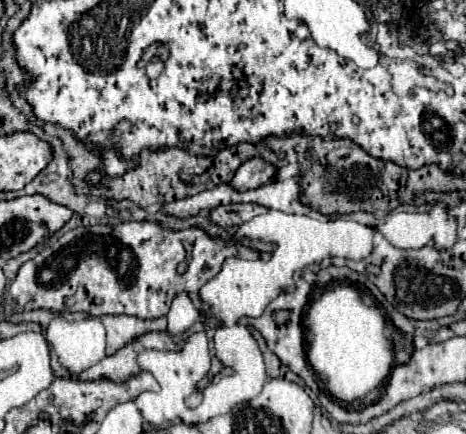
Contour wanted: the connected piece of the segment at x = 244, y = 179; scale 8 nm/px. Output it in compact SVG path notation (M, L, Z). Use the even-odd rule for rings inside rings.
M252 157L248 161L244 161L234 179L232 179L232 185L240 191L246 191L246 189L254 189L254 187L260 187L264 183L268 183L274 175L276 175L278 167L260 159L260 157Z

